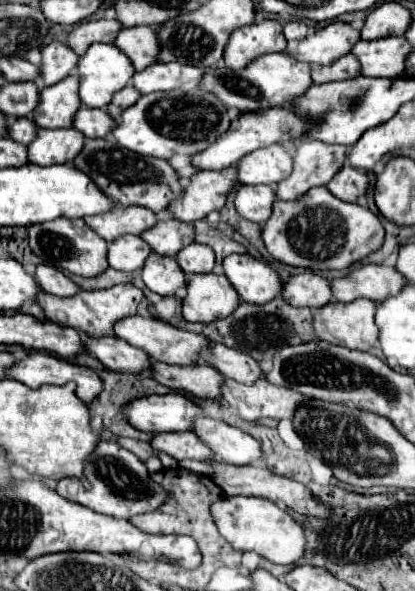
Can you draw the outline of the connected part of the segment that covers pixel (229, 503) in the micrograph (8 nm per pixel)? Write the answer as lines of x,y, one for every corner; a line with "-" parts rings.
225,497
217,503
213,503
213,519
217,521
219,533
239,551
255,551
261,557
279,563
279,565
297,565
301,557
305,555
305,533
301,525
277,503
269,503
267,499
257,499
257,497

